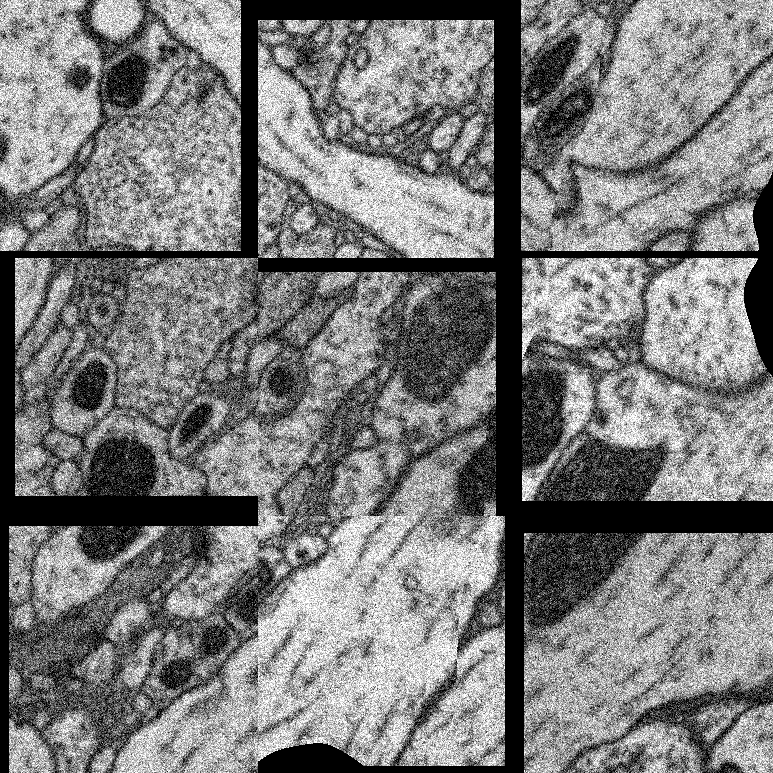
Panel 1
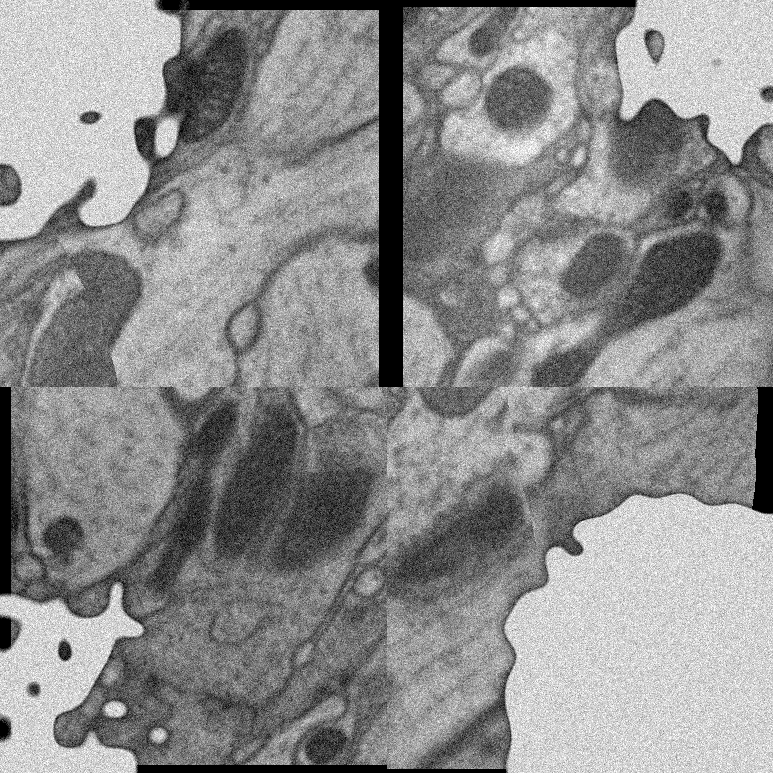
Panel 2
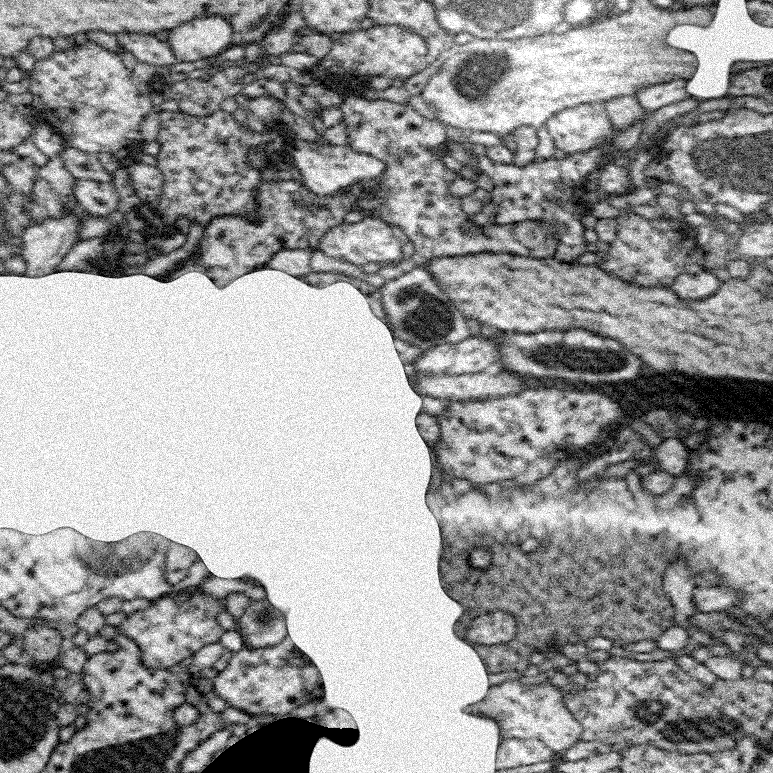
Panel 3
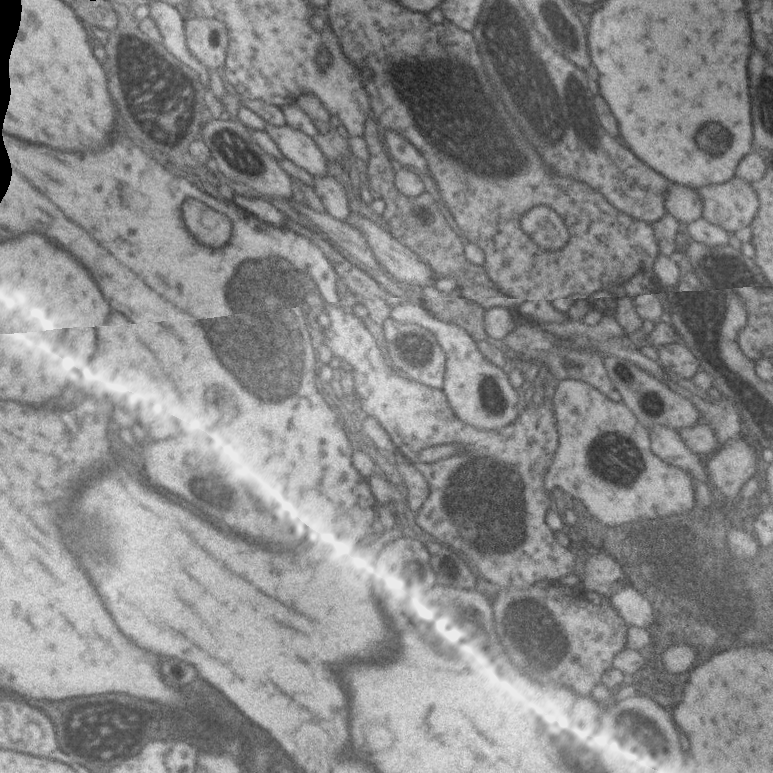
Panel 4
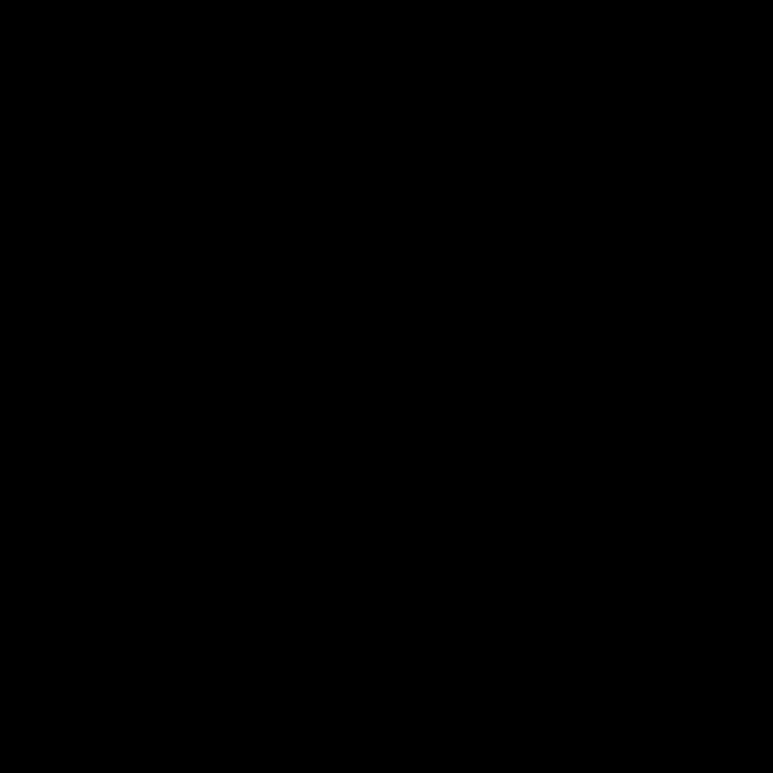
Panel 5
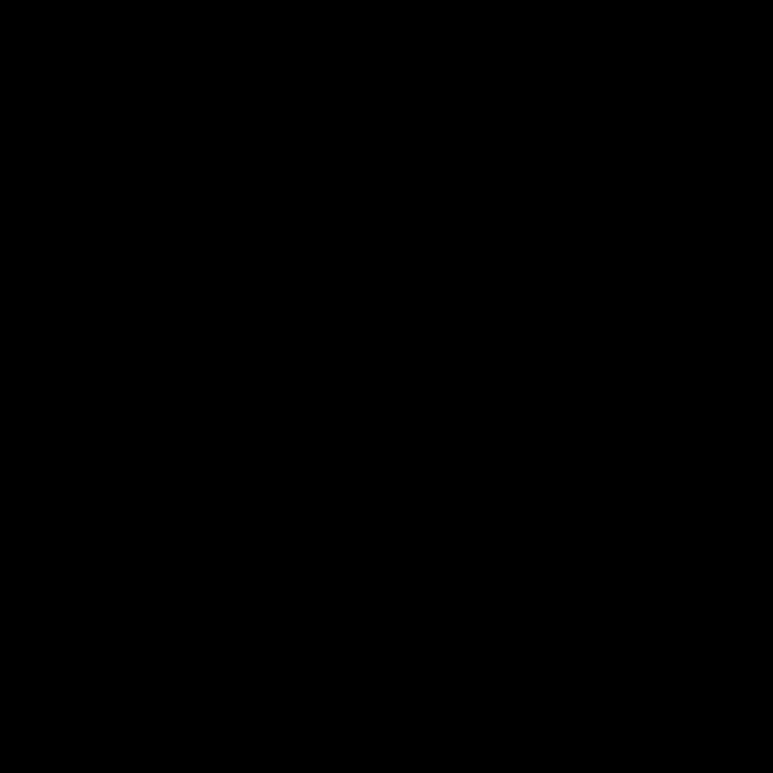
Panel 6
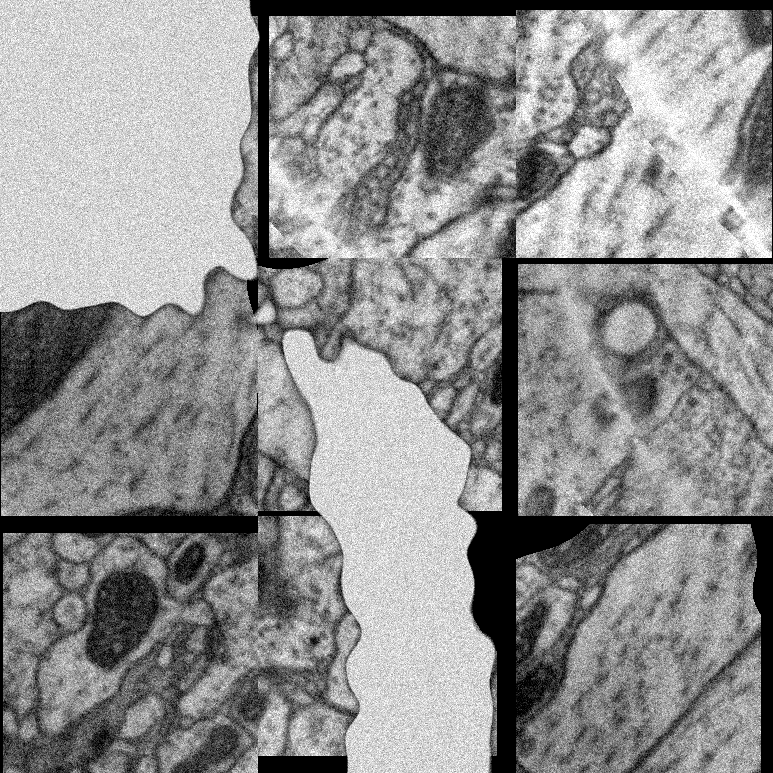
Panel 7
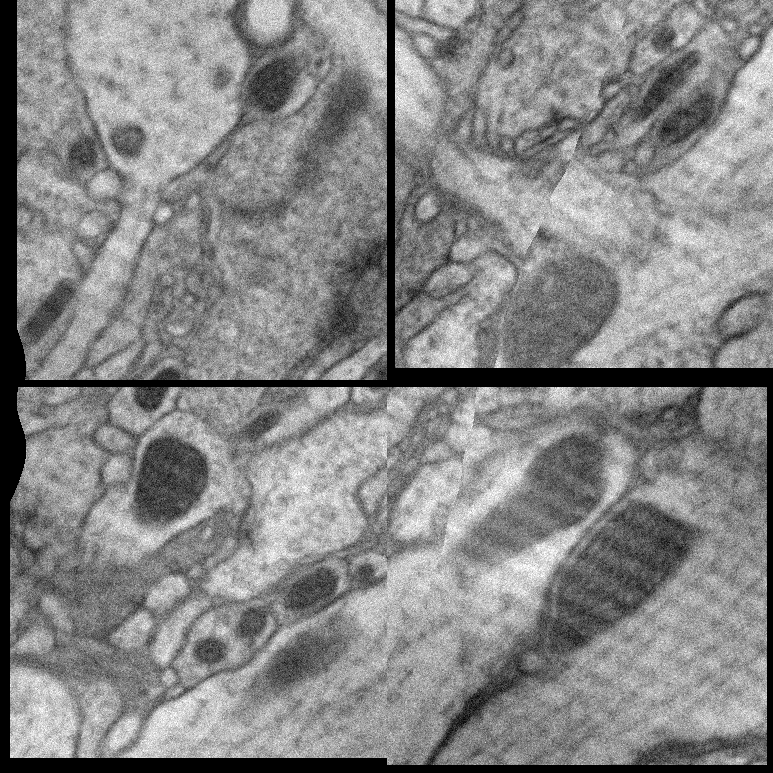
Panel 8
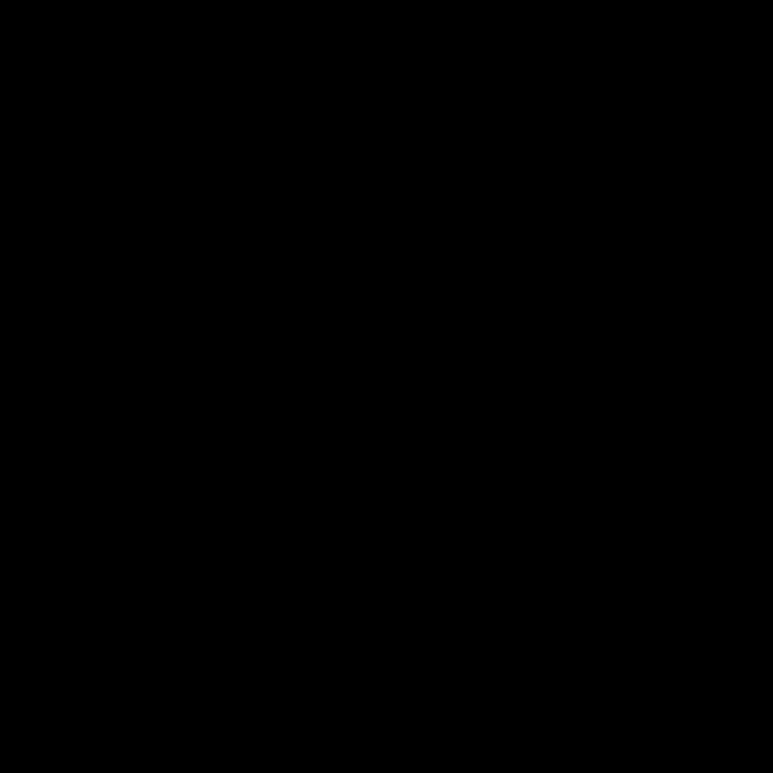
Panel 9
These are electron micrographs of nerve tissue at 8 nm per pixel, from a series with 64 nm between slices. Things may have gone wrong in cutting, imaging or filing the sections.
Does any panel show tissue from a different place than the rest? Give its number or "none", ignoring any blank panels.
3

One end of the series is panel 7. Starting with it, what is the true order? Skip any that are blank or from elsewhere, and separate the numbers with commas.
7, 1, 8, 2, 4

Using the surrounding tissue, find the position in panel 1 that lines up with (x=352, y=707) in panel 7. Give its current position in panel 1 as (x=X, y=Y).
(x=663, y=373)

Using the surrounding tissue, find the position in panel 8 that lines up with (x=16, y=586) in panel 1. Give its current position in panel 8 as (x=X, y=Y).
(x=61, y=545)

